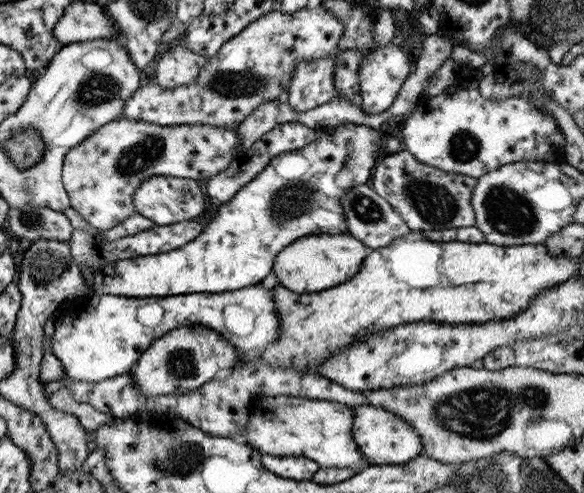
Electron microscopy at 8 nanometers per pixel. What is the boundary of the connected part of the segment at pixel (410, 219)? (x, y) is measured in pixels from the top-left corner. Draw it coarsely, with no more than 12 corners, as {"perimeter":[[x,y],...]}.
{"perimeter":[[401,150],[369,186],[410,231],[474,225],[476,179]]}

